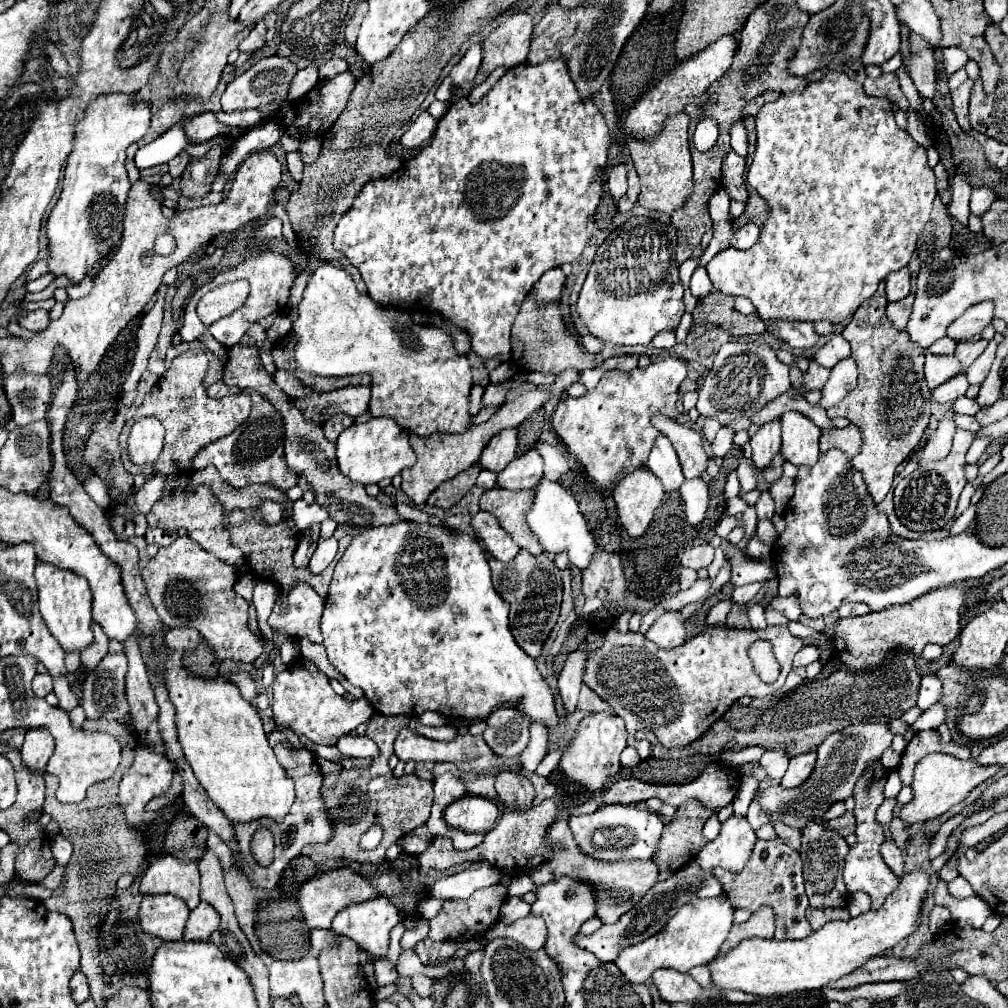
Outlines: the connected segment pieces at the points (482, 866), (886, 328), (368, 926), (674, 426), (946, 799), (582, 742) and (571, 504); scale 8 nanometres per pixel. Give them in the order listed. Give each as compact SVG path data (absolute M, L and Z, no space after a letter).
M472 863L458 875L436 881L430 887L430 897L438 899L468 899L474 891L500 883L498 869L490 863Z
M882 281L880 289L858 307L858 311L852 315L852 321L844 327L842 335L850 343L852 359L856 361L860 371L858 387L852 389L850 395L844 397L836 407L828 409L828 417L848 417L856 427L860 427L864 435L864 447L860 455L852 459L852 467L862 473L868 493L876 505L890 491L894 475L896 475L896 467L920 447L922 435L928 429L928 421L930 421L930 389L924 379L924 349L918 343L910 341L908 331L900 331L888 321L886 305L888 301L886 301L884 281Z
M378 897L338 911L332 929L356 941L368 953L384 957L390 945L390 931L400 919L398 909L386 897Z
M656 415L654 423L672 441L680 457L684 477L686 479L702 477L708 469L708 459L710 459L710 455L704 451L702 435L688 425L680 425L672 419L664 419L664 415Z
M932 753L926 755L914 771L914 801L902 807L900 819L906 823L916 823L916 821L930 821L930 819L938 819L940 815L944 815L950 807L962 803L968 793L978 787L980 783L984 783L986 779L994 777L1002 767L996 765L978 765L976 761L962 761L956 759L952 755L944 755L944 753Z
M590 713L582 719L572 743L566 747L564 757L560 759L560 771L574 783L584 789L598 793L608 787L608 781L620 771L620 753L626 747L626 727L618 715L612 713Z
M540 479L540 483L534 487L534 491L536 491L534 501L532 501L530 509L526 511L526 521L528 521L530 529L538 535L544 549L550 553L566 553L570 563L576 565L578 569L588 567L588 563L596 551L596 543L594 543L592 531L588 529L586 519L578 511L576 499L560 483L548 481L548 479Z

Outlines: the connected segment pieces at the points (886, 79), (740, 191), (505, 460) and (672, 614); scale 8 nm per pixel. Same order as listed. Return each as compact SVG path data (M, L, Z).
M884 73L884 75L876 77L876 79L866 77L864 91L870 97L884 97L884 99L896 103L902 111L908 109L908 99L904 97L904 93L900 89L900 83L898 83L896 73Z
M730 151L722 163L722 185L730 199L746 203L748 201L748 187L744 181L746 171L746 159Z
M504 429L486 445L482 451L482 469L500 473L514 457L516 457L516 445L518 445L518 429Z
M668 611L654 621L644 637L662 649L674 649L686 641L686 627L676 611Z

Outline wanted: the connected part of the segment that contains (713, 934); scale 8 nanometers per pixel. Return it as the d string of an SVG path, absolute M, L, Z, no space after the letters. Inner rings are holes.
M726 895L716 899L694 899L680 907L680 911L652 937L642 943L630 945L618 953L614 965L624 973L630 983L644 983L652 971L670 967L686 973L690 967L706 965L720 951L720 945L726 941L728 931L734 921L734 907Z

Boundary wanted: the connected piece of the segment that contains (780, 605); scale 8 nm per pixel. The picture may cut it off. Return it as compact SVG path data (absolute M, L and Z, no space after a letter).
M774 597L774 599L770 599L768 607L780 611L780 613L786 615L790 621L798 621L798 617L802 615L796 597Z

